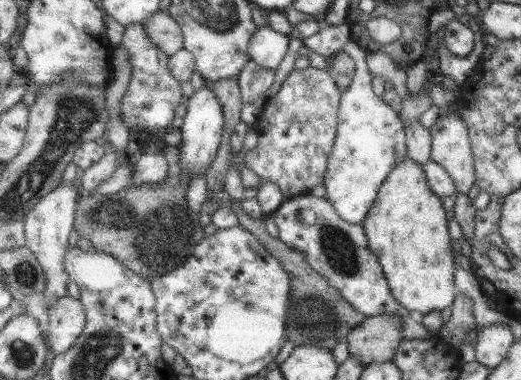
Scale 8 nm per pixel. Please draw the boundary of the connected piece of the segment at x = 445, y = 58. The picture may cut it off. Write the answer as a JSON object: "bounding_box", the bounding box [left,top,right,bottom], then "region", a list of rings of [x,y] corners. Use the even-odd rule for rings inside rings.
{"bounding_box":[437,38,486,86],"region":[[[478,38],[476,40],[476,48],[472,49],[470,54],[461,57],[452,54],[441,39],[438,42],[437,52],[440,59],[440,71],[444,75],[443,78],[452,79],[455,86],[458,86],[470,77],[473,74],[473,68],[478,64],[484,51],[485,46],[482,46],[482,41],[483,44],[486,44],[485,38],[483,40]]]}

